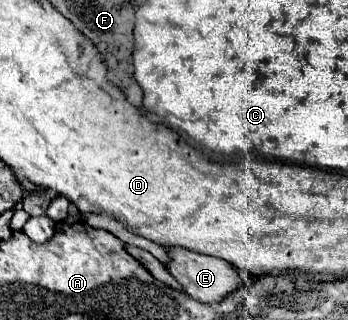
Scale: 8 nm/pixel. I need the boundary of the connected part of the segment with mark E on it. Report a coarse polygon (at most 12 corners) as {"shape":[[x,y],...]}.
{"shape":[[170,247],[166,269],[200,303],[220,303],[244,279],[230,263]]}

